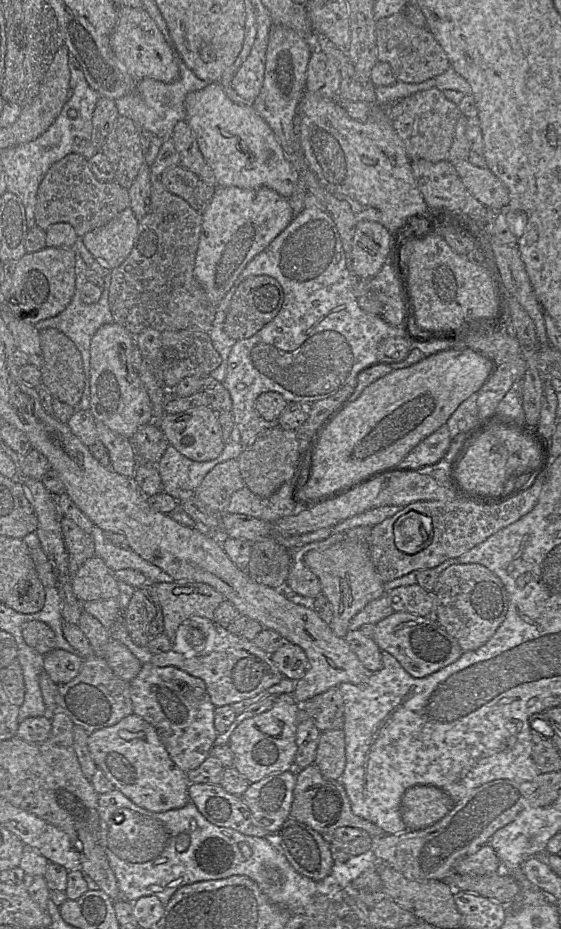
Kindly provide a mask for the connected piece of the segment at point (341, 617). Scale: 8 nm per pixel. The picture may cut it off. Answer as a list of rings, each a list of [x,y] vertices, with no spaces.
[[[357,526],[343,532],[344,540],[324,550],[309,551],[305,556],[307,566],[320,581],[322,594],[332,606],[333,617],[329,626],[341,638],[349,631],[351,619],[370,601],[385,594],[384,582],[377,574],[369,554],[371,527]]]

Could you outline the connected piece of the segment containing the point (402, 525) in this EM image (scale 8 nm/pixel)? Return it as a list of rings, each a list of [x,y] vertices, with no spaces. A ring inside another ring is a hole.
[[[409,511],[394,523],[393,533],[394,543],[399,551],[416,554],[432,540],[432,520],[427,515]]]

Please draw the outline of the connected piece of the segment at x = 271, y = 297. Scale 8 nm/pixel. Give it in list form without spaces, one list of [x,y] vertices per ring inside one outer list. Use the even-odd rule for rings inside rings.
[[[267,275],[247,278],[232,297],[224,323],[225,332],[235,340],[250,338],[278,314],[283,301],[284,292],[276,279]]]

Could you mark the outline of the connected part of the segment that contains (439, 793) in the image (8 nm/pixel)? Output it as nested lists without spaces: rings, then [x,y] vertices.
[[[415,785],[404,792],[401,816],[407,830],[426,828],[442,819],[454,802],[441,788],[433,785]]]

